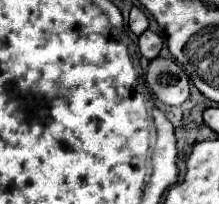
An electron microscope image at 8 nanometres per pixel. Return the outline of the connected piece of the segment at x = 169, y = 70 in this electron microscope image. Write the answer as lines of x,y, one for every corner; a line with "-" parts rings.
154,58
146,68
146,84
152,94
168,104
180,106
190,96
190,80
180,64
168,58

